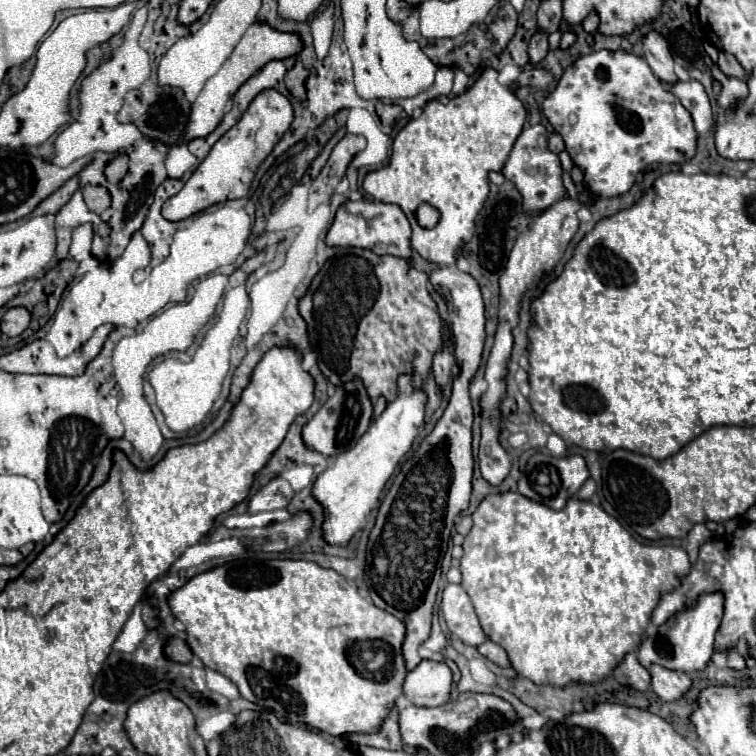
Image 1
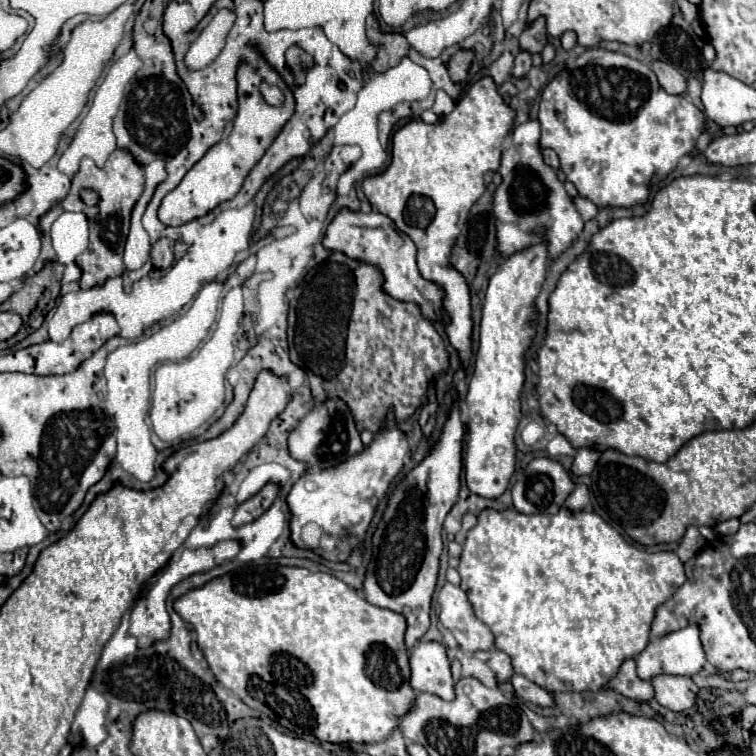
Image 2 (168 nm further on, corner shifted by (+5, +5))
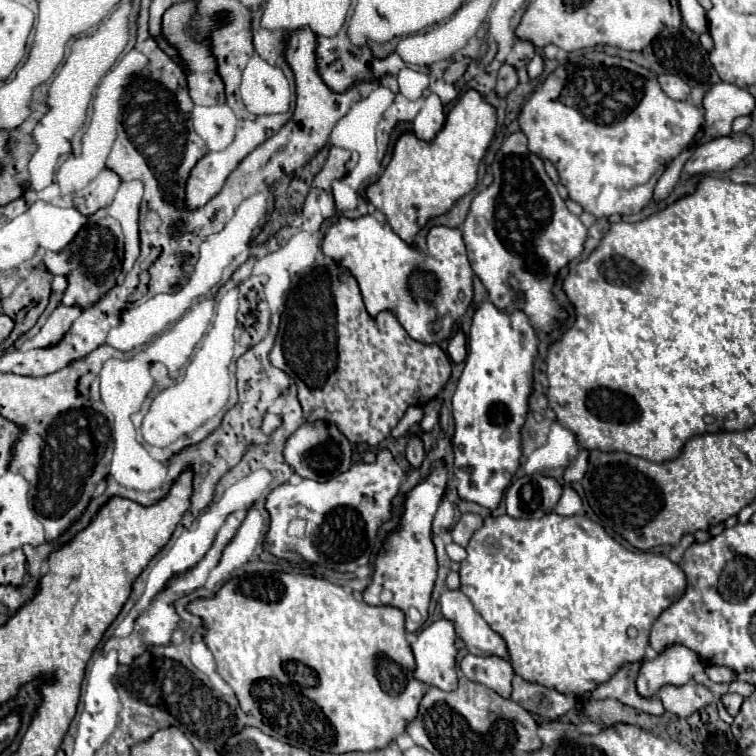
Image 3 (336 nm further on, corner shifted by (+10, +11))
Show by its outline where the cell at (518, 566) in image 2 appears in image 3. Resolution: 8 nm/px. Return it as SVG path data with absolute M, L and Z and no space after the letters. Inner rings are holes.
M550 512L548 516L540 518L540 520L516 520L510 518L508 514L492 518L488 516L484 520L484 526L480 530L474 532L470 544L466 546L468 558L460 564L460 590L468 596L468 600L472 602L472 606L476 608L476 612L488 622L488 626L498 632L510 652L510 662L512 668L518 676L522 676L526 682L536 682L540 686L546 688L554 688L562 694L576 694L582 696L586 692L592 692L598 684L608 682L618 668L622 668L624 664L630 662L642 662L644 654L646 654L646 646L648 646L648 636L650 636L650 628L654 624L654 620L668 608L672 606L676 600L680 600L686 592L686 576L684 572L672 564L666 556L662 554L652 554L652 552L628 552L622 544L618 544L614 538L610 538L604 528L596 522L592 522L590 518L576 514L576 516L560 516L556 512ZM634 626L638 630L636 638L628 638L626 630Z

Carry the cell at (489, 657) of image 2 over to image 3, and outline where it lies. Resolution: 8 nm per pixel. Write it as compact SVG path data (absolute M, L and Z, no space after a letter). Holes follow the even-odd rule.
M466 654L460 662L460 670L464 672L464 676L468 680L492 688L502 698L510 698L512 676L514 676L514 670L512 670L510 662L500 660L498 656Z

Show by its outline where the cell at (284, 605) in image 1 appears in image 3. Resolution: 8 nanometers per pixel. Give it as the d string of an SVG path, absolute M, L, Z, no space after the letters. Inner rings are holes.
M260 572L260 574L242 574L226 582L218 594L212 598L198 598L190 602L188 610L204 620L204 642L214 654L218 674L222 676L217 683L218 694L226 693L240 702L240 708L261 721L261 730L272 737L282 738L295 746L314 748L320 752L332 754L346 754L346 752L374 752L386 748L394 742L400 734L404 734L406 726L416 718L418 704L426 694L426 684L414 678L414 656L408 650L406 642L406 628L404 628L404 614L394 606L370 606L364 602L356 602L352 594L348 594L342 586L332 584L324 578L304 576L304 574L282 574L282 572Z

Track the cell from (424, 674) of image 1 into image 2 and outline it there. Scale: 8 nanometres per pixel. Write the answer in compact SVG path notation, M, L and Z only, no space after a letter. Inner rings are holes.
M421 642L411 650L411 688L415 694L427 692L443 700L453 700L453 678L451 666L447 660L445 646L437 642Z

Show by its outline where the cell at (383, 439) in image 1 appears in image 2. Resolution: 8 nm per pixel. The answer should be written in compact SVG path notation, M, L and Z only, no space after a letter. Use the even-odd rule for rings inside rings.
M389 410L383 420L383 428L379 428L379 432L373 434L373 440L369 446L365 446L361 452L353 454L351 458L347 458L337 466L331 466L319 472L307 472L305 476L299 478L299 482L293 486L293 490L287 496L287 504L293 514L291 540L295 544L303 542L301 540L303 526L309 522L315 522L323 528L325 534L337 538L339 562L347 560L351 550L363 544L375 506L385 496L391 480L403 468L403 460L407 454L409 454L407 436L399 430L393 410Z

